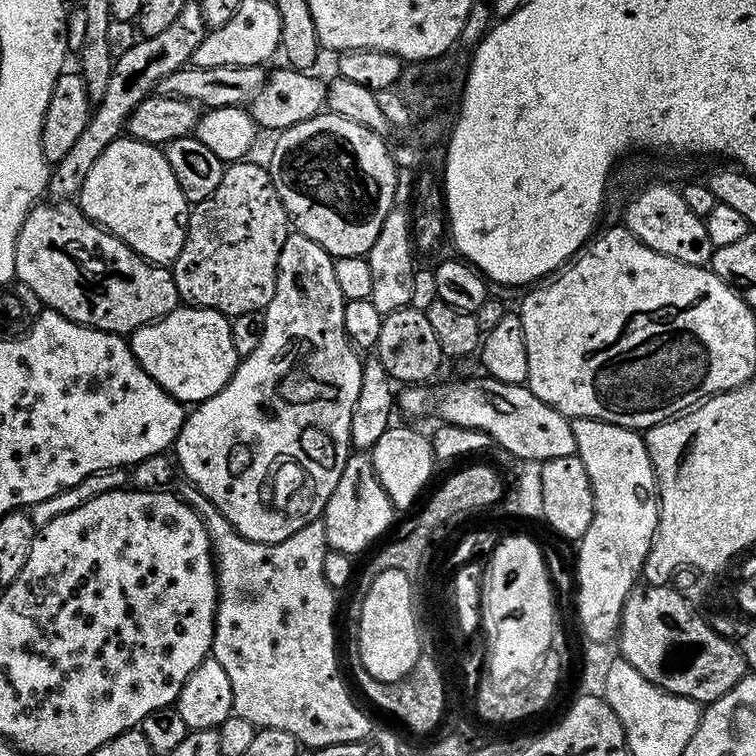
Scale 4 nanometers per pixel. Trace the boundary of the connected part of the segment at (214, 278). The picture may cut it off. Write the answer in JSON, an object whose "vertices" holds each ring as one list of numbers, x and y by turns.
{"vertices":[[236,162,225,171,222,182,218,186,218,190,209,198,209,200,199,201,191,209,188,218,188,240,184,244,184,252,176,260,174,265,174,275,176,278,176,285,180,291,181,297,185,301,193,300,193,305,200,308,212,308,215,312,220,312,222,315,235,318,237,316,245,316,251,312,257,314,263,313,270,306,270,302,274,298,274,290,276,289,276,275,280,269,280,259,282,258,282,250,286,246,290,235,290,217,288,209,285,208,279,190,276,189,276,181,273,173,267,167,253,164,251,162]]}

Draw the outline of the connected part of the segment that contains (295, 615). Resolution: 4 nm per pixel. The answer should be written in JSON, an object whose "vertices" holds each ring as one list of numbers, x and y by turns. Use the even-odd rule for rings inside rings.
{"vertices":[[323,523,308,524,298,534,286,538,286,542,277,544,255,544,244,540,234,531,225,531,224,557,218,560,218,607,216,609,216,633,212,639,211,655,230,674,230,686,234,686,234,712,237,716,243,716,252,724,260,728,277,728,286,730,300,739,305,749,329,748,339,744,361,744,363,740,373,735,372,720,356,705,344,676,340,673,340,656,336,653,336,596,337,589,330,586,326,578,326,558,330,551,328,547,328,535]]}

